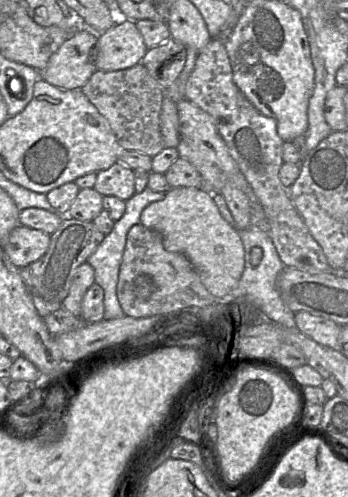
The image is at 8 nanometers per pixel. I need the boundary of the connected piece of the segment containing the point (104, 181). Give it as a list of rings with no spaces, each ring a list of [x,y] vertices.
[[[117,161],[97,173],[93,188],[102,196],[116,196],[127,201],[135,194],[135,171]]]

